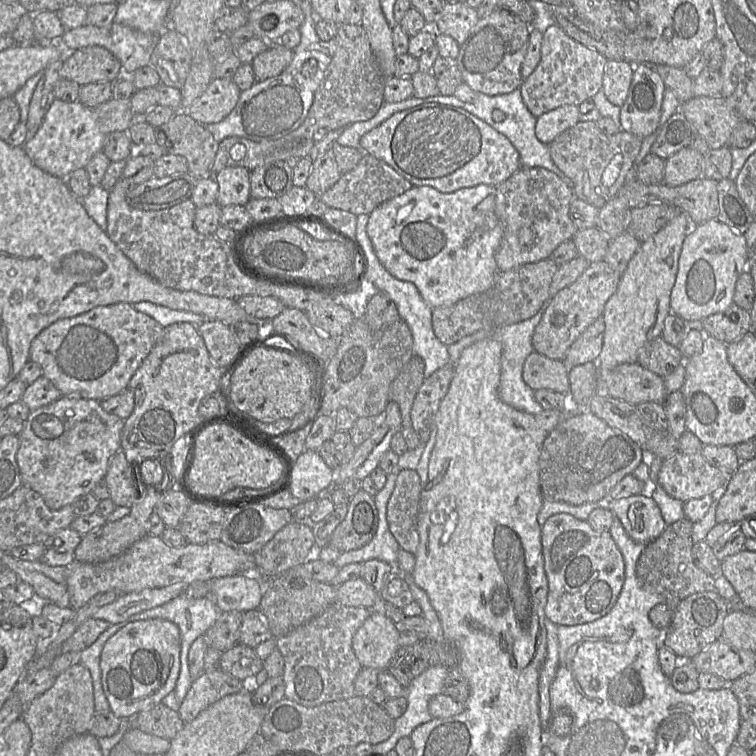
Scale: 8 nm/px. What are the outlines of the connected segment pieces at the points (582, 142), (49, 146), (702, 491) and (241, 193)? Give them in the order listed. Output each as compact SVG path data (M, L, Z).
M578 122L556 136L548 149L554 164L573 181L575 197L601 208L621 191L627 180L636 180L634 166L642 139L624 130L606 134L596 122Z
M55 98L37 133L23 147L36 166L66 180L69 174L85 168L90 159L102 151L106 136L99 127L93 109L79 101L65 102Z
M678 452L662 460L658 482L668 495L686 502L712 495L731 475L711 465L700 452Z
M227 167L213 176L218 184L216 203L220 207L243 205L251 198L250 171L244 167Z

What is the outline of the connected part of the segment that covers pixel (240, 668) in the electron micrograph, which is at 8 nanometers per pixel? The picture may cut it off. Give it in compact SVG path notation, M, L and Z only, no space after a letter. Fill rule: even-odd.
M237 643L220 657L220 669L241 681L256 676L263 668L255 649L245 644Z

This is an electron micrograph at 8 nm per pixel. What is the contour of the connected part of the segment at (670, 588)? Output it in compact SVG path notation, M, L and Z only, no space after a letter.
M687 518L667 525L658 538L646 544L636 563L637 579L662 594L671 608L693 594L716 590L715 578L694 563L692 525Z

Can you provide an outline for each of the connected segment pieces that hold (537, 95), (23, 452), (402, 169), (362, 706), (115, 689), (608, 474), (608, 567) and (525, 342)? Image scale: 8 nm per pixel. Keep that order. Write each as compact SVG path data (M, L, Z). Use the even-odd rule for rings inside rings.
M557 24L543 32L540 61L519 87L523 102L536 118L562 105L579 106L602 89L607 59L568 36Z
M62 395L59 399L31 410L18 434L19 448L16 460L22 484L27 485L41 495L51 509L72 504L76 499L91 493L93 488L104 481L111 457L121 448L121 431L124 420L106 412L100 401L80 396Z
M429 102L395 113L365 133L359 148L385 161L413 186L430 186L443 193L478 184L496 186L522 166L510 140L463 108Z
M353 696L348 699L325 702L306 707L284 697L264 717L260 733L278 749L307 749L319 755L329 755L339 747L365 742L378 744L394 732L395 719L368 696Z
M165 619L130 622L104 644L100 655L101 683L110 710L119 718L147 710L174 690L180 671L180 631Z
M591 412L563 419L544 440L539 456L543 501L603 504L610 491L642 463L642 449L628 435L610 427Z
M557 513L541 526L541 543L548 580L545 616L557 626L575 626L610 612L625 580L624 559L610 533L592 529L586 520Z
M550 300L546 301L540 310L531 318L496 328L491 333L492 337L497 339L502 345L498 395L504 403L529 414L541 413L544 408L535 399L534 390L529 387L523 379L523 365L527 356L534 351L532 336L536 326L539 324L545 310L547 309L549 302Z

